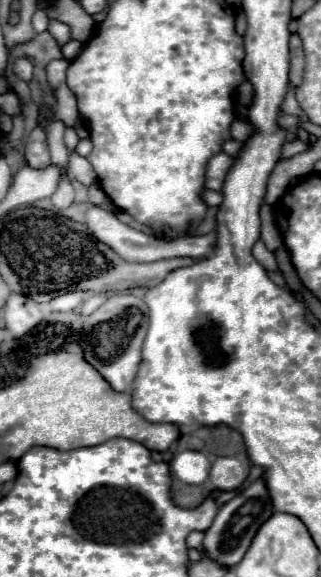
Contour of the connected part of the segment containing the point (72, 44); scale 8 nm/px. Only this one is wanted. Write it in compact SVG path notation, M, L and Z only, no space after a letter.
M71 39L67 45L63 45L63 57L67 59L67 61L73 61L79 53L81 53L81 49L83 49L83 43L81 41L75 41L75 39Z

